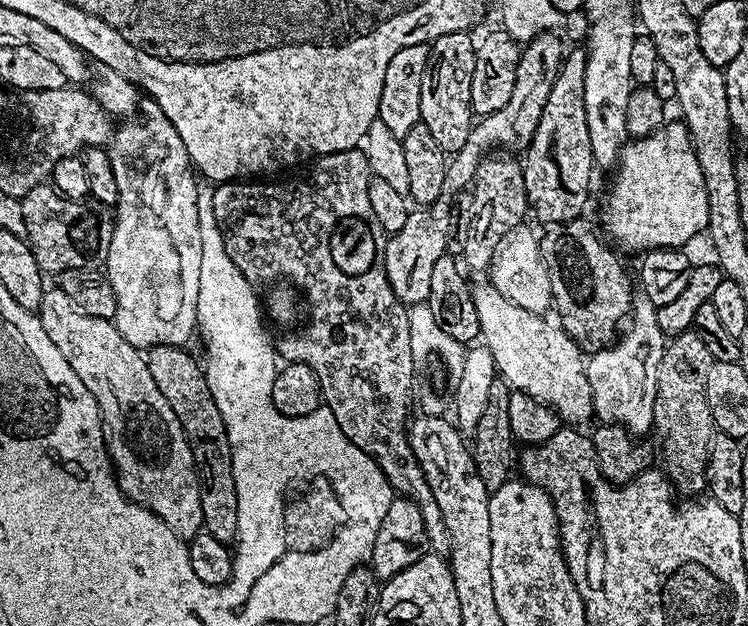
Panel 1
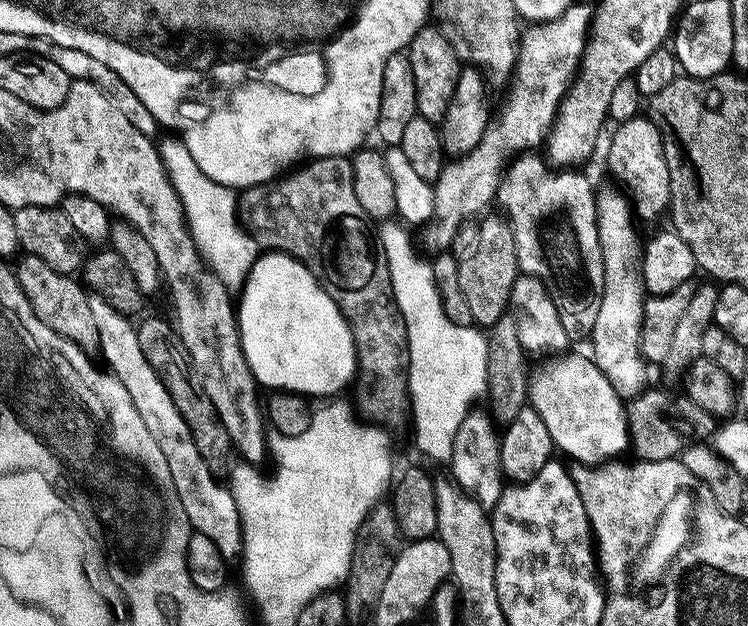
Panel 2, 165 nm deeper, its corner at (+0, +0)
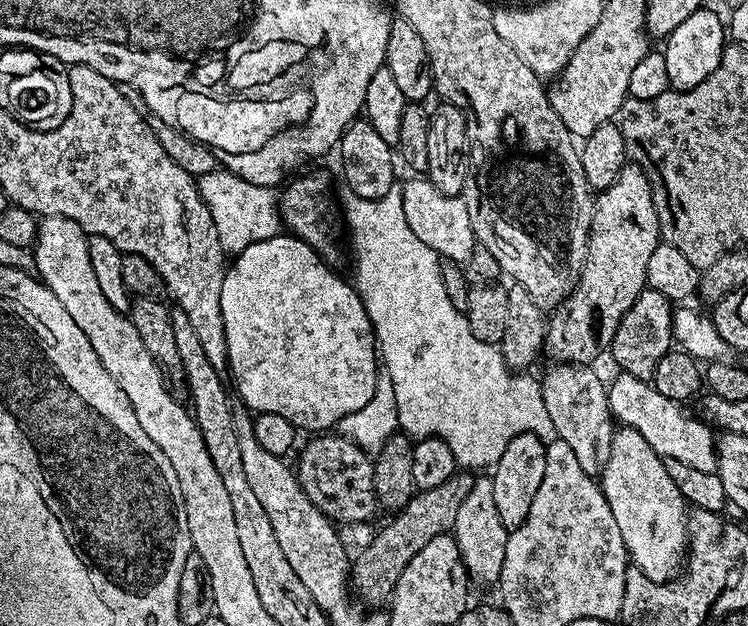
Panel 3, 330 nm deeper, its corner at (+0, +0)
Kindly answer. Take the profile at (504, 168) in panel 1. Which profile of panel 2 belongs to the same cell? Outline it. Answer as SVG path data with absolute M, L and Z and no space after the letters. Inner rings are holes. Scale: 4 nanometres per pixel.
M507 223L484 224L480 228L480 241L469 256L459 257L458 282L470 305L470 314L475 325L491 328L498 318L507 313L511 303L512 288L518 277L516 251L512 230Z

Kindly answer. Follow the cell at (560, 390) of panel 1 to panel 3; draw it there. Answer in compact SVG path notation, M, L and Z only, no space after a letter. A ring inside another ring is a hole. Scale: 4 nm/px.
M617 427L612 434L612 445L608 451L608 460L604 463L604 471L600 480L604 489L604 497L614 514L614 522L618 522L618 530L622 533L622 542L628 547L628 559L638 569L659 584L666 584L681 575L686 564L688 550L688 514L689 505L682 498L678 486L666 474L665 459L658 455L633 428Z

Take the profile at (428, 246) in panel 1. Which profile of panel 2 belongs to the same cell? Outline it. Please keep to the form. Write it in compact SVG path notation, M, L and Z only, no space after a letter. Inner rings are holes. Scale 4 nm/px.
M576 2L559 20L551 21L547 26L529 27L532 29L521 35L514 73L515 80L520 80L513 84L512 97L501 110L500 120L493 119L482 142L478 142L478 146L467 155L447 163L434 181L436 215L427 231L429 242L437 244L437 249L449 247L448 243L455 238L460 223L467 216L493 203L500 177L514 153L532 150L535 144L545 143L564 93L570 87L570 78L577 75L593 19L593 9L583 8L580 2Z

